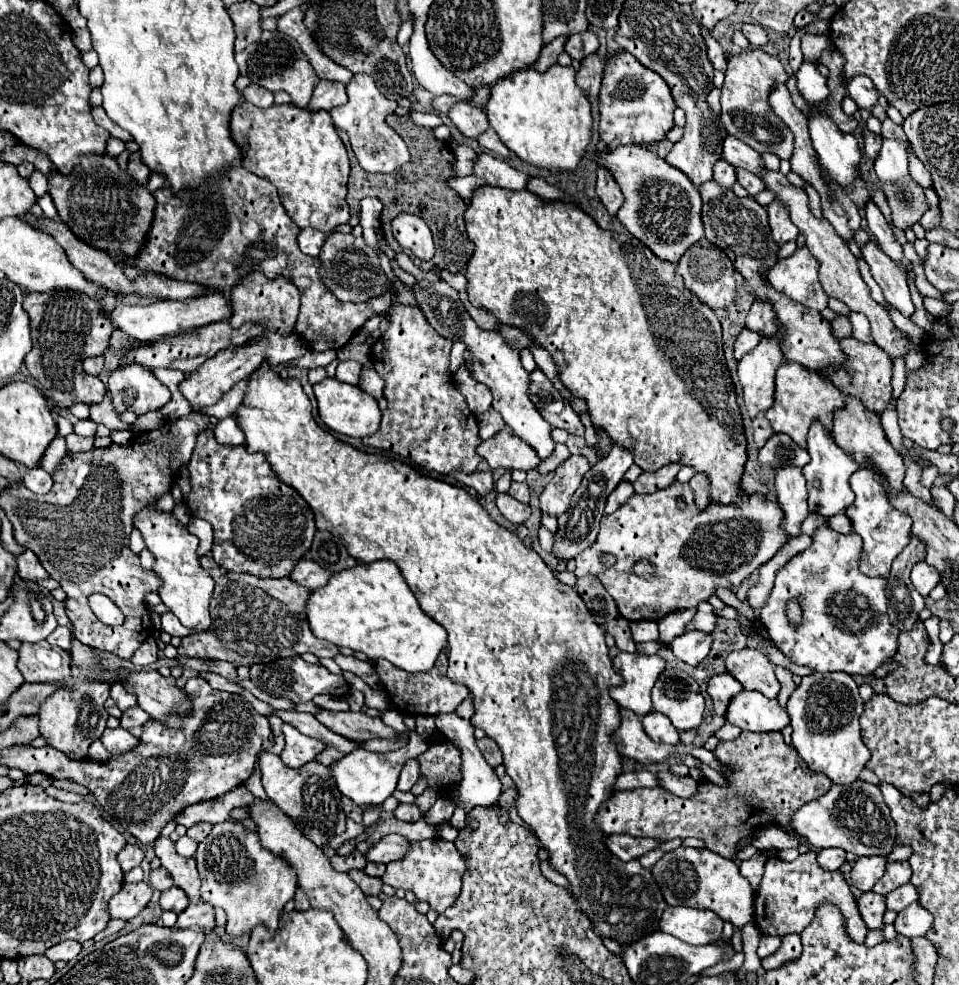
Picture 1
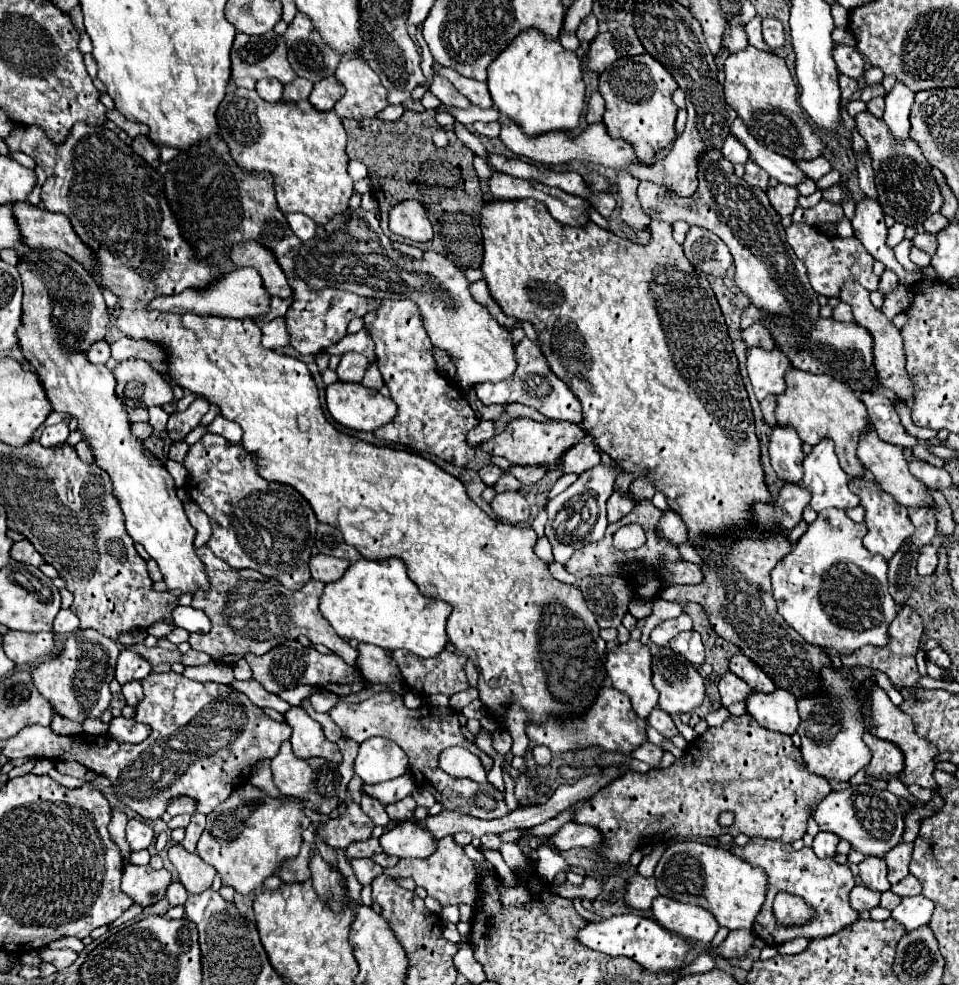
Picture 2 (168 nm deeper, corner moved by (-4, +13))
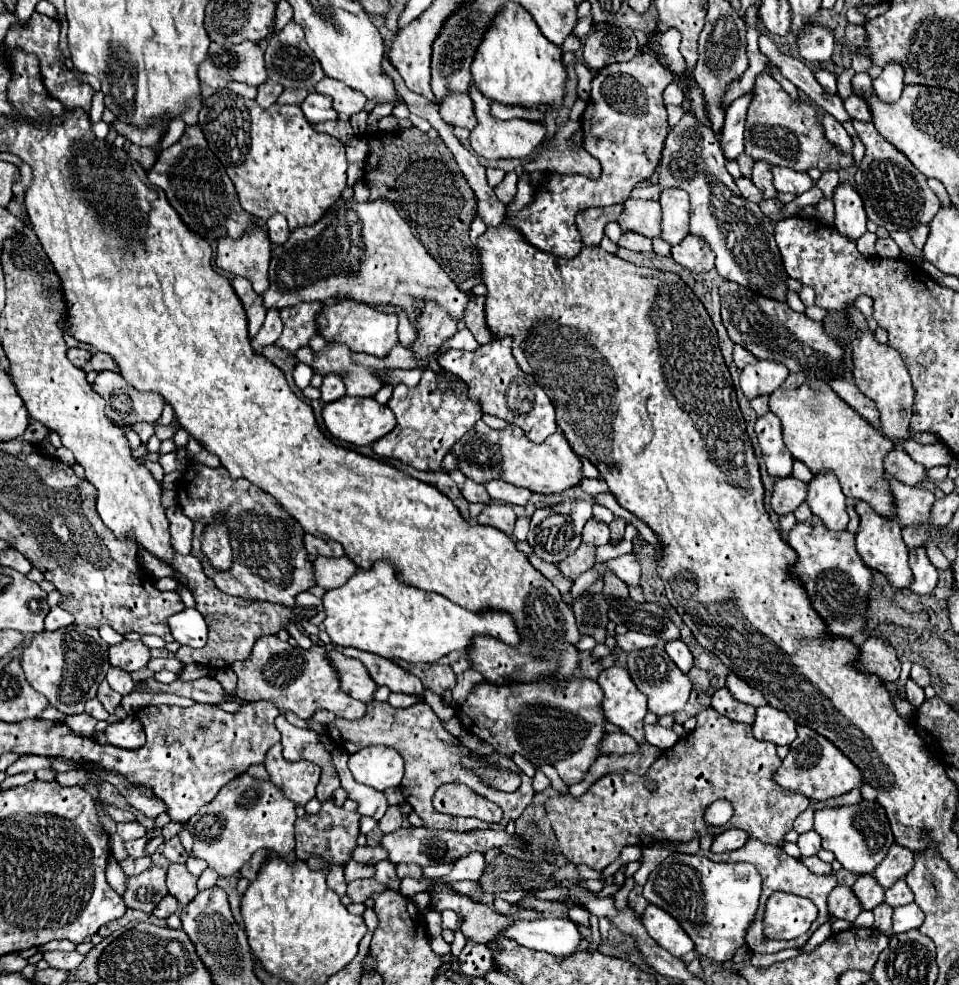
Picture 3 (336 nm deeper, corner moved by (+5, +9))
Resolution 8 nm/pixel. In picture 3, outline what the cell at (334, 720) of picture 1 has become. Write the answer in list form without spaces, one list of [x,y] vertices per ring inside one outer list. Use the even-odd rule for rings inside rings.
[[[373,701],[367,707],[365,717],[357,719],[357,721],[347,721],[347,719],[335,719],[333,723],[327,725],[331,739],[335,741],[335,745],[343,747],[345,753],[355,753],[363,747],[369,745],[387,745],[397,749],[403,759],[405,759],[405,775],[401,781],[401,793],[405,797],[405,801],[413,807],[413,811],[425,821],[427,827],[431,829],[443,829],[447,827],[447,815],[441,815],[439,811],[435,811],[435,807],[431,805],[431,797],[437,791],[437,787],[441,787],[443,783],[467,783],[467,787],[471,787],[477,795],[497,803],[505,813],[519,809],[525,811],[525,807],[531,803],[533,799],[533,787],[531,787],[531,779],[515,765],[515,773],[521,773],[521,785],[515,793],[503,793],[497,789],[489,789],[485,791],[485,787],[479,783],[479,779],[475,775],[471,775],[469,771],[465,771],[461,767],[461,757],[471,755],[471,751],[451,733],[447,733],[439,721],[439,717],[433,713],[433,709],[427,703],[417,703],[413,707],[407,709],[395,709],[389,703],[379,703]]]

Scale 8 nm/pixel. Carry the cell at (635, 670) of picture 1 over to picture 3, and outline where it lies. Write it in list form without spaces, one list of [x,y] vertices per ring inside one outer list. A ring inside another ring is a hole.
[[[609,667],[601,671],[597,683],[603,689],[603,715],[609,723],[631,735],[637,743],[646,743],[643,717],[647,715],[647,701],[633,685],[627,669]]]

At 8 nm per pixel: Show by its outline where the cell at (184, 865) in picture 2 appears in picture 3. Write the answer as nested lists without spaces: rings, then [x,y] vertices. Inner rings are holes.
[[[173,863],[169,865],[169,871],[167,871],[167,889],[181,905],[187,905],[199,893],[197,877],[191,875],[185,865]]]

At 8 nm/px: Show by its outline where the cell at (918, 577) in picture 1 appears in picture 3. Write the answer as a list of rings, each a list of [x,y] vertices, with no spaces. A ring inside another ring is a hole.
[[[915,547],[909,551],[909,567],[913,571],[911,591],[917,595],[929,595],[937,585],[937,569],[931,565],[925,547]]]

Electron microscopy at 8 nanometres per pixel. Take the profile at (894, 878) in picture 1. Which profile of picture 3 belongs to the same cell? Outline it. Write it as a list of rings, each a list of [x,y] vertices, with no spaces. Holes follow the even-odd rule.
[[[895,843],[873,875],[883,889],[889,889],[895,881],[903,879],[911,869],[913,869],[913,853],[907,847]]]

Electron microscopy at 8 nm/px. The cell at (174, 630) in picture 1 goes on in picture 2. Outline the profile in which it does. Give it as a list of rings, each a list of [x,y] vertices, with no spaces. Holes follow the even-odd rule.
[[[176,607],[172,611],[172,619],[176,627],[182,627],[190,633],[206,633],[210,631],[210,619],[206,617],[204,611],[194,609],[194,607]]]

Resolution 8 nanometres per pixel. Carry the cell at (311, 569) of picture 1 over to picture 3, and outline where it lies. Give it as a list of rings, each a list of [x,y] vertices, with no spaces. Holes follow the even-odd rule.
[[[347,555],[337,557],[337,559],[317,557],[313,561],[313,567],[315,567],[317,585],[321,585],[325,589],[341,587],[341,585],[345,585],[345,581],[349,581],[351,575],[357,573],[357,565]]]

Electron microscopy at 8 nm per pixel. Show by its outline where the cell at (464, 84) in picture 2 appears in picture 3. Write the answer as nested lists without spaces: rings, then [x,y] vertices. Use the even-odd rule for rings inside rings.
[[[467,93],[449,95],[441,103],[439,113],[453,127],[465,127],[465,129],[471,131],[477,125],[477,119],[475,119],[475,113],[473,113],[473,103],[469,101]]]

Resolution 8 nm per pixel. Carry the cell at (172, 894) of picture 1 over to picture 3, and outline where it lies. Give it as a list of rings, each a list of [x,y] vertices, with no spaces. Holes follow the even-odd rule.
[[[167,895],[167,897],[165,897],[163,901],[159,901],[159,905],[153,909],[153,915],[159,917],[159,919],[167,919],[169,915],[177,913],[177,909],[179,909],[177,899],[173,899],[171,895]]]

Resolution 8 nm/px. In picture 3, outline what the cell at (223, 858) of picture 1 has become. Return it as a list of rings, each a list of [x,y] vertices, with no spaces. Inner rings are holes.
[[[243,773],[229,781],[229,785],[225,785],[209,805],[201,807],[189,819],[187,827],[193,835],[193,855],[205,859],[219,875],[231,877],[239,873],[257,849],[275,849],[283,855],[295,849],[295,819],[295,805],[293,801],[287,801],[281,789],[271,781]]]

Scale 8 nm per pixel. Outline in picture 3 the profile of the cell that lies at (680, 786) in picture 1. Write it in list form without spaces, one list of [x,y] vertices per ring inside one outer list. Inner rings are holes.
[[[605,733],[599,745],[601,755],[623,755],[623,753],[635,753],[637,751],[637,741],[625,733]]]

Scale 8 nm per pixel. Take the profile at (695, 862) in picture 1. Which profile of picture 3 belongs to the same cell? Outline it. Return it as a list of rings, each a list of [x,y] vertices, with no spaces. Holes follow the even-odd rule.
[[[687,853],[667,857],[651,871],[643,887],[643,897],[671,913],[695,943],[695,951],[715,963],[731,961],[737,949],[745,945],[745,933],[755,919],[759,895],[761,875],[753,865],[713,863],[707,857]]]

